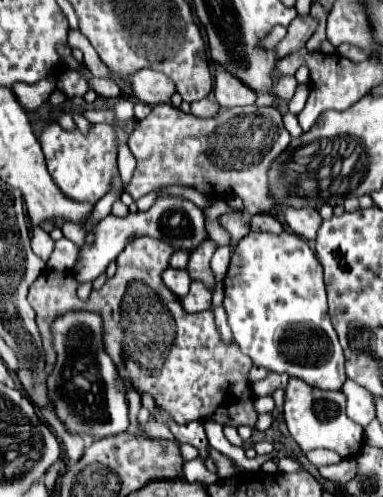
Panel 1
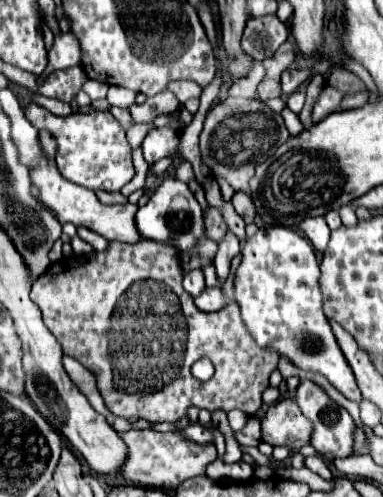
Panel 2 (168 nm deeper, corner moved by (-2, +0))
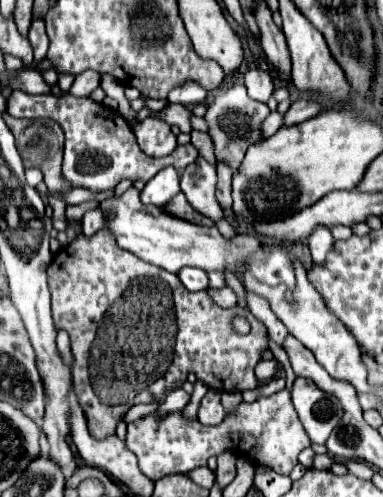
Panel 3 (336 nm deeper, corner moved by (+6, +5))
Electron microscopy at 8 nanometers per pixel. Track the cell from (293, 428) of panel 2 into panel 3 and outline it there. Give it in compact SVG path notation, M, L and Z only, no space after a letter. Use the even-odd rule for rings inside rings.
M280 390L272 396L260 396L252 404L240 402L238 408L224 416L218 426L204 426L198 420L186 418L182 410L178 410L164 416L144 416L130 422L126 436L126 448L138 454L140 470L150 480L160 480L168 474L190 472L198 466L206 466L210 456L220 456L222 452L232 452L238 458L248 458L256 466L266 466L268 470L286 476L298 464L298 454L308 446L308 434L292 408L288 390Z

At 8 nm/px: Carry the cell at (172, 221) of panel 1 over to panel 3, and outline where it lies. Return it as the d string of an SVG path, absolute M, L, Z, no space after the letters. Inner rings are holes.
M168 166L168 168L160 170L152 180L148 180L148 184L144 186L140 196L142 196L144 204L154 204L154 206L162 208L178 192L180 192L180 176L178 176L176 168Z

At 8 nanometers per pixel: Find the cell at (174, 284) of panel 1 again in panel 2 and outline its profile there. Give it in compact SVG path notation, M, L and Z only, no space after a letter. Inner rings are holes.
M194 269L194 271L190 271L190 273L184 273L182 285L184 285L184 289L186 289L192 297L196 297L196 295L204 289L204 275L202 275L202 271L200 271L200 269Z

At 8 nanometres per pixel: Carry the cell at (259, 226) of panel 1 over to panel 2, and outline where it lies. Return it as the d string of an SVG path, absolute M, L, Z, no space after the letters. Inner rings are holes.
M236 193L232 197L232 205L236 209L236 213L246 221L246 223L254 223L254 217L256 217L256 207L254 207L254 201L250 195L246 193Z

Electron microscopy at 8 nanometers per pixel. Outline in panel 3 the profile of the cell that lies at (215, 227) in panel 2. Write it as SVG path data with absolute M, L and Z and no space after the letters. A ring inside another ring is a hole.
M178 192L166 206L164 206L166 212L170 212L172 216L178 216L186 222L194 222L194 208L190 206L190 202L186 200L186 196L182 192Z

